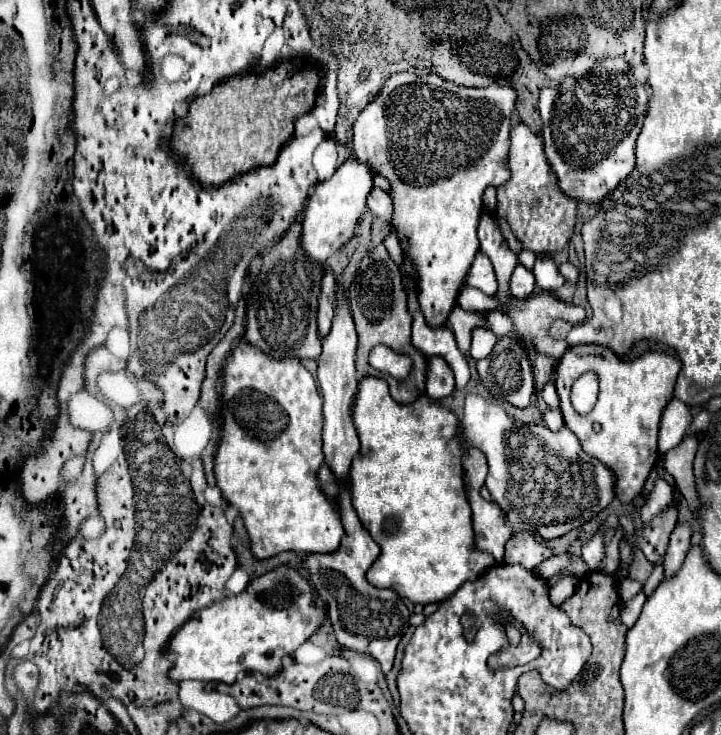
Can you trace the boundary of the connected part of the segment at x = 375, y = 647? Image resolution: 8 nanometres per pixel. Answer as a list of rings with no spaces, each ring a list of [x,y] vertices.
[[[339,490],[339,514],[345,530],[341,546],[329,554],[303,554],[303,568],[307,570],[309,580],[315,580],[313,588],[327,606],[327,618],[337,642],[347,650],[373,656],[381,664],[383,674],[387,674],[393,666],[395,648],[409,626],[409,610],[393,590],[375,588],[365,580],[365,572],[381,550],[357,518],[357,512],[351,506],[351,492],[345,494]]]

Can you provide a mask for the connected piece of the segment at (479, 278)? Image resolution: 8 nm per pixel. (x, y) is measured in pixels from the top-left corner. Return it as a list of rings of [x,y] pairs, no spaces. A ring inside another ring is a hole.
[[[477,252],[475,262],[467,274],[467,286],[481,290],[487,296],[495,296],[497,292],[497,280],[493,274],[493,266],[489,262],[489,256],[485,256],[483,252]]]

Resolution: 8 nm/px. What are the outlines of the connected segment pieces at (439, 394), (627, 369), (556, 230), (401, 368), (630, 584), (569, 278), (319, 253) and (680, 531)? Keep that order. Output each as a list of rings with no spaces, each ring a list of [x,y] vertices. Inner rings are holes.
[[[441,356],[427,358],[427,386],[429,398],[443,398],[455,390],[455,376],[445,358]]]
[[[595,344],[567,348],[555,368],[555,386],[561,398],[561,414],[565,426],[573,434],[577,434],[587,454],[595,456],[609,470],[613,470],[615,498],[621,504],[631,504],[643,492],[647,476],[657,464],[659,420],[665,406],[673,398],[673,386],[679,368],[681,362],[677,358],[661,352],[645,352],[635,360],[623,360],[609,348]],[[587,370],[597,372],[601,394],[595,408],[587,416],[581,416],[575,412],[569,400],[569,390],[577,380],[577,374],[583,374]]]
[[[525,124],[513,126],[507,164],[511,178],[497,188],[495,210],[495,224],[505,236],[505,242],[515,254],[523,252],[525,248],[547,256],[561,252],[569,244],[575,228],[577,202],[557,188],[557,178],[543,154],[543,138],[533,134]]]
[[[375,346],[369,354],[369,364],[381,372],[391,374],[393,378],[405,378],[411,370],[411,360],[403,354],[389,350],[387,346]]]
[[[625,580],[623,584],[621,584],[621,590],[619,590],[619,594],[621,594],[621,598],[623,600],[629,600],[629,598],[633,598],[633,596],[637,596],[639,592],[641,592],[641,582],[637,582],[637,580]]]
[[[569,262],[561,264],[561,266],[559,266],[559,272],[561,272],[561,276],[565,278],[565,282],[567,282],[567,284],[577,284],[579,270],[577,270],[573,264],[569,264]]]
[[[347,160],[335,170],[331,178],[319,182],[313,194],[307,198],[307,206],[303,212],[301,250],[309,258],[325,266],[329,256],[333,256],[341,246],[345,246],[353,238],[355,226],[359,224],[359,218],[365,210],[365,200],[371,188],[371,168],[357,160]]]
[[[689,524],[675,526],[671,540],[669,540],[669,550],[663,560],[663,570],[665,570],[663,578],[671,578],[673,574],[677,574],[677,568],[681,568],[681,564],[687,556],[689,540],[691,540],[691,526]]]

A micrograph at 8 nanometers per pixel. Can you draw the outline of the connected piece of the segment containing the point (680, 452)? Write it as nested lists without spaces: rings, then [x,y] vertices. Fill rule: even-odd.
[[[693,435],[685,438],[678,446],[665,454],[665,470],[675,478],[675,486],[687,498],[689,508],[693,512],[699,508],[695,478],[693,478],[693,458],[698,446],[699,440]]]

